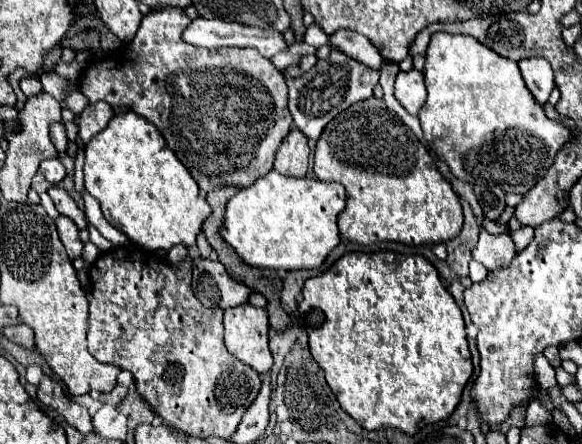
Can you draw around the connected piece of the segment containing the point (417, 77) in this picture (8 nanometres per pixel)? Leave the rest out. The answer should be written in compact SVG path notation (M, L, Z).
M412 68L408 72L400 72L396 76L394 96L412 116L418 116L420 108L426 102L426 88L424 88L424 74L422 74L422 70Z

